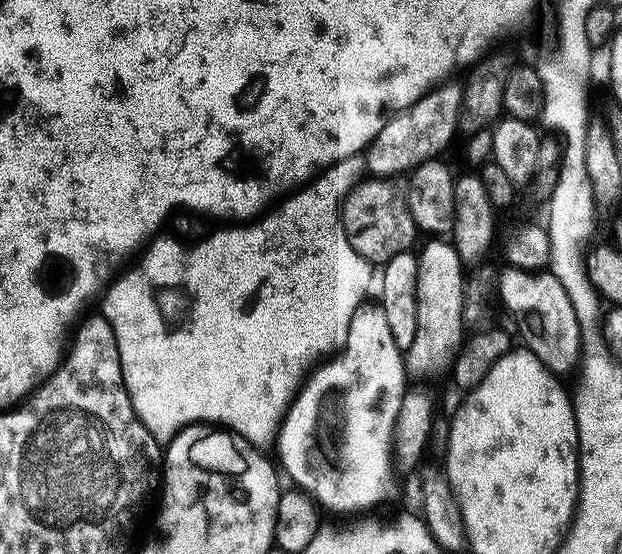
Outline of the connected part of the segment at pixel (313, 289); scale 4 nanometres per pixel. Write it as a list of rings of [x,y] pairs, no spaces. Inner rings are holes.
[[[359,156],[347,157],[334,163],[330,168],[323,169],[307,185],[287,194],[279,204],[269,208],[263,216],[251,223],[236,223],[231,227],[220,227],[217,233],[216,230],[209,232],[203,241],[189,245],[176,240],[171,235],[157,235],[152,238],[143,256],[135,262],[137,265],[133,269],[125,268],[119,274],[121,277],[117,276],[111,282],[113,285],[109,289],[107,286],[103,290],[102,316],[110,323],[110,327],[114,331],[114,339],[118,343],[118,355],[122,363],[122,379],[128,392],[128,398],[134,407],[136,417],[144,424],[146,431],[150,431],[150,435],[154,435],[156,441],[161,443],[171,441],[187,425],[211,423],[213,426],[223,427],[240,434],[251,445],[257,447],[271,446],[275,442],[284,416],[288,414],[288,407],[296,394],[300,392],[306,375],[311,374],[325,359],[339,354],[343,349],[354,311],[359,305],[365,304],[367,297],[364,296],[368,293],[368,284],[371,281],[373,284],[373,266],[362,255],[358,255],[358,251],[354,251],[354,247],[350,247],[344,234],[342,220],[344,197],[351,189],[360,184],[365,173],[365,164]]]

